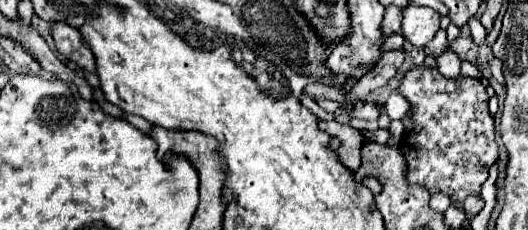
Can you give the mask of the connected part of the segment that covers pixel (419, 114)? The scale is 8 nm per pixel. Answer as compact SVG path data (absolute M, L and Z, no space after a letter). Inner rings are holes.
M417 66L417 68L409 70L407 76L403 78L403 82L401 82L401 86L399 86L399 94L403 94L403 96L411 102L411 106L413 106L411 116L407 116L407 118L403 120L403 124L405 124L405 134L403 134L401 142L399 142L399 148L401 148L403 156L407 158L407 180L409 180L411 184L419 184L419 186L429 188L429 192L433 192L433 194L435 194L435 192L447 192L447 194L451 196L451 200L453 200L455 206L463 206L463 200L465 200L469 194L479 194L479 192L481 192L481 186L483 186L483 182L485 182L487 176L489 176L489 168L493 166L493 162L497 160L497 154L499 154L499 148L497 148L497 144L495 144L493 118L489 116L489 108L487 108L487 112L481 108L481 106L487 106L487 102L489 102L489 96L487 96L487 92L485 92L485 86L483 86L477 78L459 76L459 78L455 78L455 80L449 80L449 78L441 76L437 68Z

